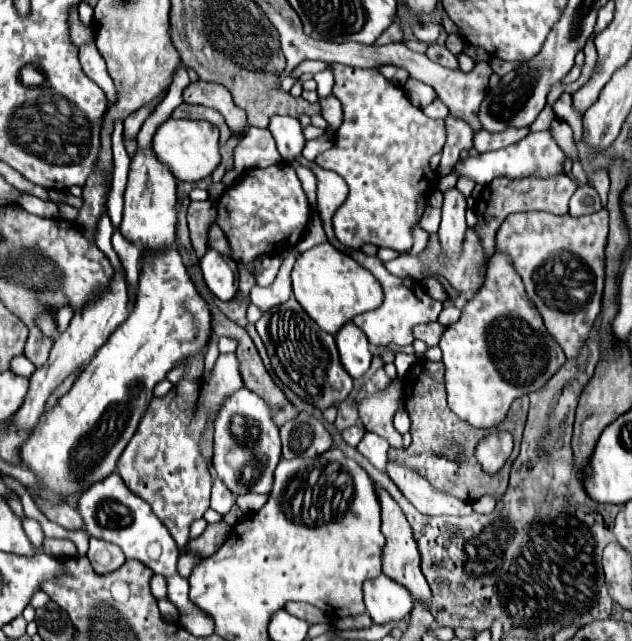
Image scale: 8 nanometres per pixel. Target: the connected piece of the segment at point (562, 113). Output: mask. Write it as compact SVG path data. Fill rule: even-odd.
M568 94L560 96L554 104L552 104L552 110L556 114L556 118L568 122L572 126L572 130L576 130L576 142L582 140L582 120L580 116L572 110L572 98Z

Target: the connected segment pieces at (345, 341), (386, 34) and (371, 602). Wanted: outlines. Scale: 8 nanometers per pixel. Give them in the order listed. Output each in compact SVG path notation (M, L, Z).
M352 322L344 324L344 328L340 328L340 332L336 334L336 346L346 372L352 378L362 378L372 362L370 344L364 332L360 332L360 328L356 328L356 324Z
M390 24L390 26L382 32L382 36L376 40L376 44L382 46L382 44L390 44L390 42L400 42L400 40L402 40L402 30L400 30L396 24Z
M384 574L364 582L364 602L376 624L398 624L408 620L412 612L412 596L408 590Z

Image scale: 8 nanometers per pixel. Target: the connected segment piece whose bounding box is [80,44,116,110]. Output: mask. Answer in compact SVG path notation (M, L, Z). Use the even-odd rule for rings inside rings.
M82 44L80 46L80 64L82 64L84 74L90 80L94 80L106 92L108 110L110 110L114 106L114 100L116 100L116 88L114 88L114 82L112 82L110 74L106 72L104 58L100 56L100 52L96 50L94 44Z

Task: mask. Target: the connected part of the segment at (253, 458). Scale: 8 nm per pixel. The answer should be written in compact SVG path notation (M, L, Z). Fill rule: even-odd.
M248 388L232 394L222 406L216 424L214 424L214 460L212 466L218 478L238 496L246 492L270 494L274 468L282 458L280 434L276 424L270 418L270 408L258 394ZM222 428L240 428L222 436Z

